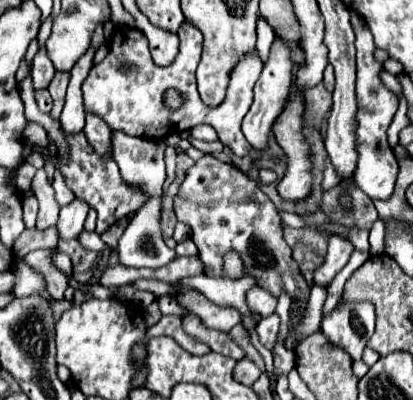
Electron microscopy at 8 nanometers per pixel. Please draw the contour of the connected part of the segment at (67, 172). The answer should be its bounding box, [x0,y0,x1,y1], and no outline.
[60,133,144,235]

